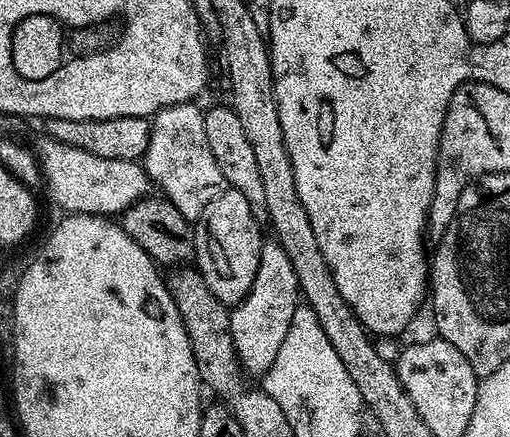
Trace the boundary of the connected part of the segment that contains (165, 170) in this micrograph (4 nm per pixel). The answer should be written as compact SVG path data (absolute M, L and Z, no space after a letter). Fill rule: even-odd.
M181 102L169 106L153 115L150 123L150 139L145 154L140 159L147 178L155 187L159 186L164 195L185 218L197 220L200 212L208 208L212 200L216 200L227 189L224 176L220 172L220 164L216 164L216 156L212 156L212 148L208 148L208 136L204 136L204 110L194 102Z

